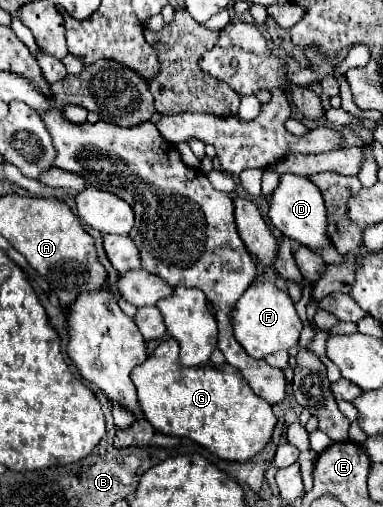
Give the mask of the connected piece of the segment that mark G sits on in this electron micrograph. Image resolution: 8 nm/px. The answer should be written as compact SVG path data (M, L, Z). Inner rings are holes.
M164 339L160 345L154 349L154 353L140 365L134 367L130 373L136 389L138 389L138 401L142 407L144 417L150 421L150 425L164 433L164 435L174 435L174 437L188 437L200 445L204 445L208 451L218 455L220 459L226 461L248 461L252 459L258 451L264 449L264 445L270 441L270 435L276 425L276 415L272 413L272 407L268 401L258 397L250 385L244 381L240 371L228 363L214 367L214 365L204 365L204 367L184 367L180 365L180 347L176 341Z

